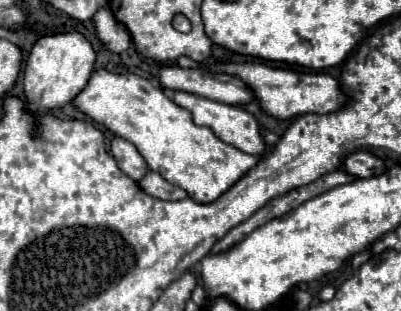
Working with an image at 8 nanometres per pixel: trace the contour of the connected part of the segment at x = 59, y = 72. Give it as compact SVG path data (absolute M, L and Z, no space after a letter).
M60 32L40 36L28 56L24 70L24 92L32 112L48 112L74 100L74 96L88 84L94 72L96 52L80 32Z

